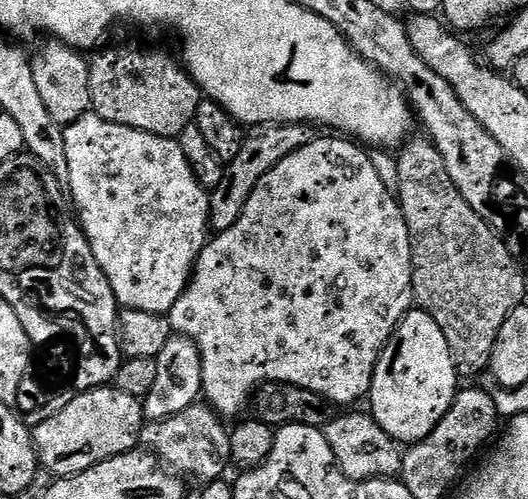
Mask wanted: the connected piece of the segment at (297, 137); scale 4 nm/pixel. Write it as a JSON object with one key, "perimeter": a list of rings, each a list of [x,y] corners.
{"perimeter":[[[277,122],[266,126],[255,127],[254,132],[245,137],[242,144],[242,152],[234,156],[224,168],[222,180],[218,183],[218,188],[210,192],[208,199],[208,225],[213,231],[219,232],[226,228],[234,228],[238,216],[242,216],[242,208],[246,208],[246,200],[250,200],[250,192],[258,188],[258,180],[270,172],[286,156],[298,152],[298,148],[306,148],[314,137],[314,130],[311,125],[303,122]]]}

